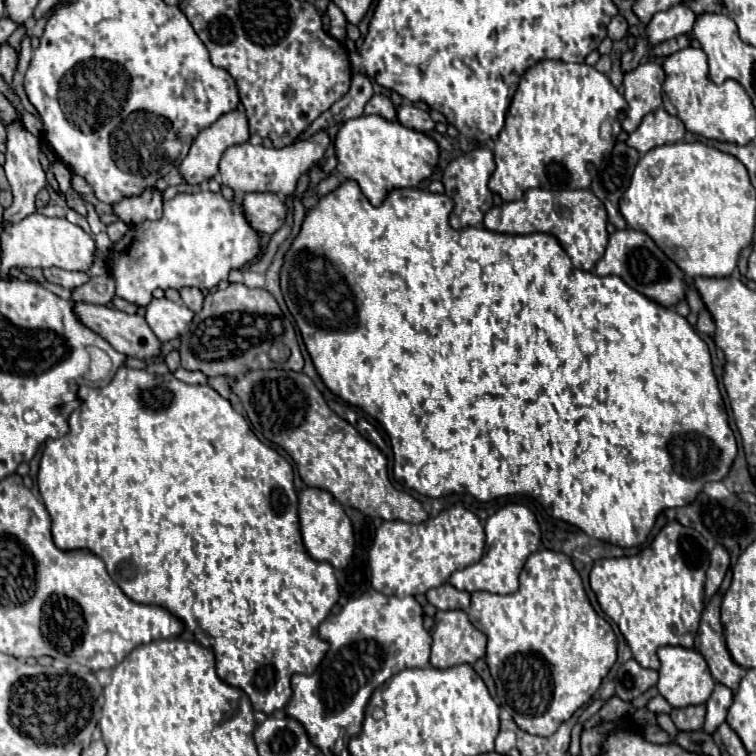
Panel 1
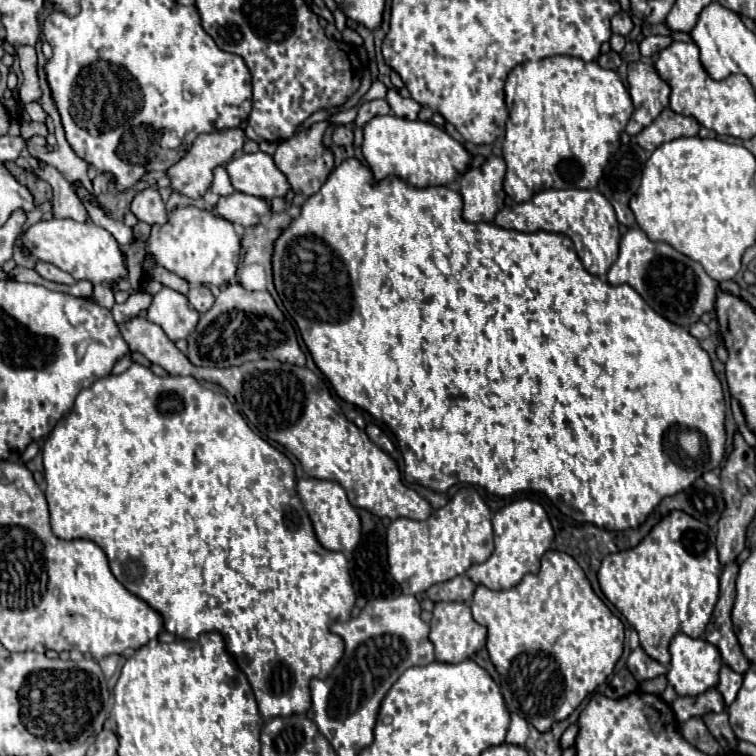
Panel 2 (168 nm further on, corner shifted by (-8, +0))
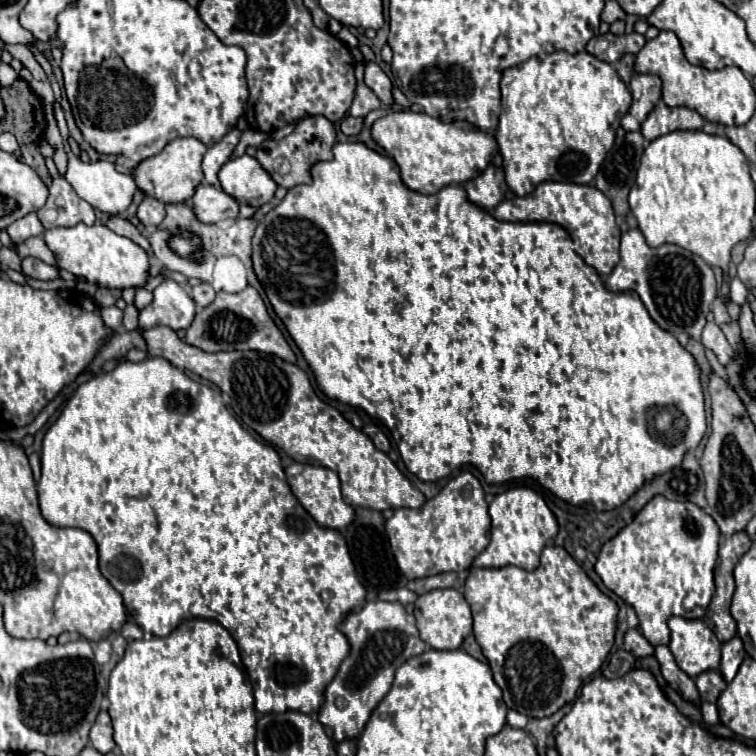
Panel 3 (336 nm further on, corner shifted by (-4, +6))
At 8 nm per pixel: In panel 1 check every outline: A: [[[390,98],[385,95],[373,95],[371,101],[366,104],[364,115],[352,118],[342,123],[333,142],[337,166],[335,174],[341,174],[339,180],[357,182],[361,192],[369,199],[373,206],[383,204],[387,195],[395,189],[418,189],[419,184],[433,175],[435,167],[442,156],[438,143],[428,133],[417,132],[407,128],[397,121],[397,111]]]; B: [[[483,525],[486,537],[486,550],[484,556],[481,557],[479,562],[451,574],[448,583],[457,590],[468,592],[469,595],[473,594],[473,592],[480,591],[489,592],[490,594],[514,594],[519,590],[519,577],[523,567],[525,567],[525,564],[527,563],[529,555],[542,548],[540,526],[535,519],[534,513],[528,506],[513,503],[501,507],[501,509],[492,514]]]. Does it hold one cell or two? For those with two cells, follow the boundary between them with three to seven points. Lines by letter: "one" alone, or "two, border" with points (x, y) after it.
A: two, border (364, 115), (375, 114), (388, 120), (396, 121)
B: one

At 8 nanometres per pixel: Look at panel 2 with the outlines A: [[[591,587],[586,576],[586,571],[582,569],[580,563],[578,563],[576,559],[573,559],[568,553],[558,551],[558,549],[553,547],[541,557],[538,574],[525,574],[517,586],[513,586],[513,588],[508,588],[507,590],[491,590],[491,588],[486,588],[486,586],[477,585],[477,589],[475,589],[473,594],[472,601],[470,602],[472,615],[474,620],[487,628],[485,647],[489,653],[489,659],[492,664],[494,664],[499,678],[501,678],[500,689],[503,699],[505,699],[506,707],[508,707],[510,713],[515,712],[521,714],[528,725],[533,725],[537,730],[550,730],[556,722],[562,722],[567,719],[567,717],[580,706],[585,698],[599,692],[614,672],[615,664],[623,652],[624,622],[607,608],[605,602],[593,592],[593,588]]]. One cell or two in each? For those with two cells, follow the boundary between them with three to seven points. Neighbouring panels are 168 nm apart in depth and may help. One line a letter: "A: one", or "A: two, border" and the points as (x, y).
A: one

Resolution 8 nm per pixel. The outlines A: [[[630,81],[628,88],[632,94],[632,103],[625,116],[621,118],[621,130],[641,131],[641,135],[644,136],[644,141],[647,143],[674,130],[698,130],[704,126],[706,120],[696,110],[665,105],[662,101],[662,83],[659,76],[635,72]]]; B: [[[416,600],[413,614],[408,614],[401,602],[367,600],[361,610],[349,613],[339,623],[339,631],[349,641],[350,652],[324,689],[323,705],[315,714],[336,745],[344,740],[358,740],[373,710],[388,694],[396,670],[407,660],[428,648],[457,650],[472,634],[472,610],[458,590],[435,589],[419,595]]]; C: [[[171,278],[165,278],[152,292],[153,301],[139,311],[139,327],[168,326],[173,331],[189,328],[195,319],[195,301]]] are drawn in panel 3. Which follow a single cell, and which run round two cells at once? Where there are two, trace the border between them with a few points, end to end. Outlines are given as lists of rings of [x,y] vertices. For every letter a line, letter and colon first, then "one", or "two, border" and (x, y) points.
A: two, border (661, 101), (648, 112), (646, 118), (640, 124), (640, 130)
B: two, border (414, 613), (415, 625), (419, 636), (429, 647)
C: one

